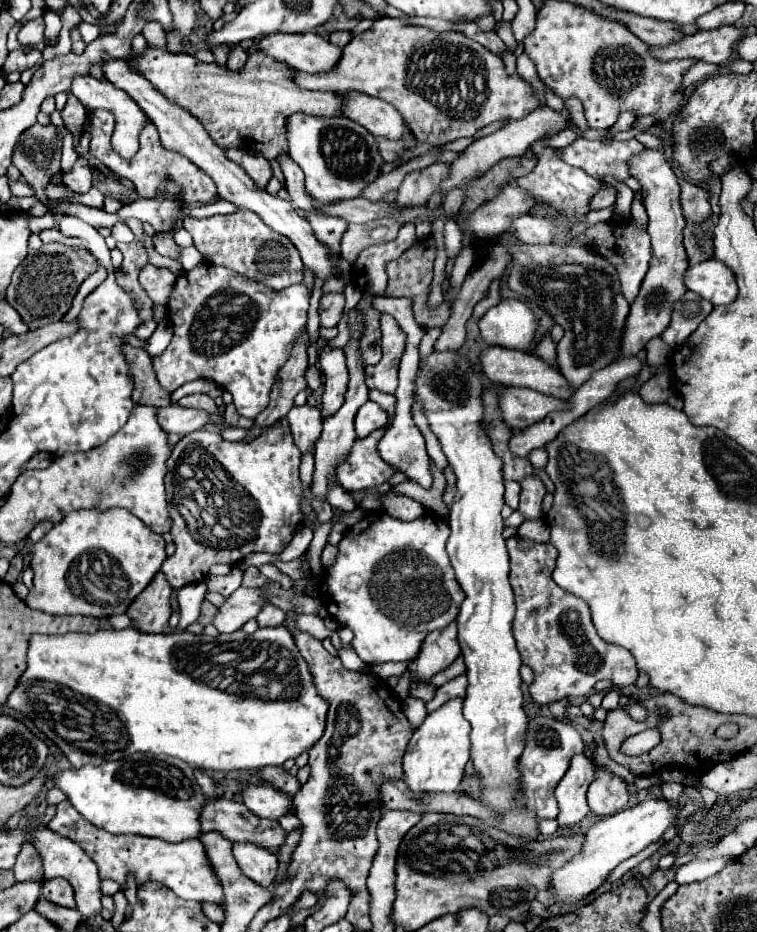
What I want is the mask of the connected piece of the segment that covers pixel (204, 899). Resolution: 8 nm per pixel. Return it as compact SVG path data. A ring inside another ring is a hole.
M62 801L56 807L56 817L50 821L50 829L70 841L76 841L88 857L98 865L102 879L114 879L120 885L126 883L126 875L134 873L138 885L146 881L158 881L170 887L178 897L198 901L198 903L214 903L218 907L224 905L222 883L218 881L214 867L206 855L206 849L200 841L184 841L180 845L170 845L168 841L142 837L142 835L114 835L98 829L90 821L86 821L70 801Z

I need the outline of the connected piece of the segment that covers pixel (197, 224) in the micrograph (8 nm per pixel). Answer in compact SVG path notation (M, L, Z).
M240 209L234 215L216 215L210 219L188 217L182 225L192 235L194 247L202 253L204 261L212 265L228 267L272 289L284 289L288 285L302 283L304 265L294 245L286 237L274 233L258 215L248 213L246 209Z

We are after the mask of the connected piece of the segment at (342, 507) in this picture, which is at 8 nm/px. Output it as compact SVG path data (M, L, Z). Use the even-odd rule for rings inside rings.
M334 479L328 481L328 493L326 493L326 501L338 509L338 511L354 511L356 509L356 503L352 499L352 495L348 491L344 491Z

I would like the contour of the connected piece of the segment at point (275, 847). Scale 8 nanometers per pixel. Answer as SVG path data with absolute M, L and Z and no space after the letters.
M218 799L218 801L210 801L204 811L202 811L202 831L208 833L208 831L220 831L226 839L230 841L238 841L238 843L252 843L252 845L258 845L262 849L268 849L270 853L278 855L280 847L284 845L286 841L286 831L282 831L282 827L276 823L276 821L266 821L266 819L260 819L258 815L250 813L250 809L246 809L244 803L238 803L238 801L230 801L230 799Z

